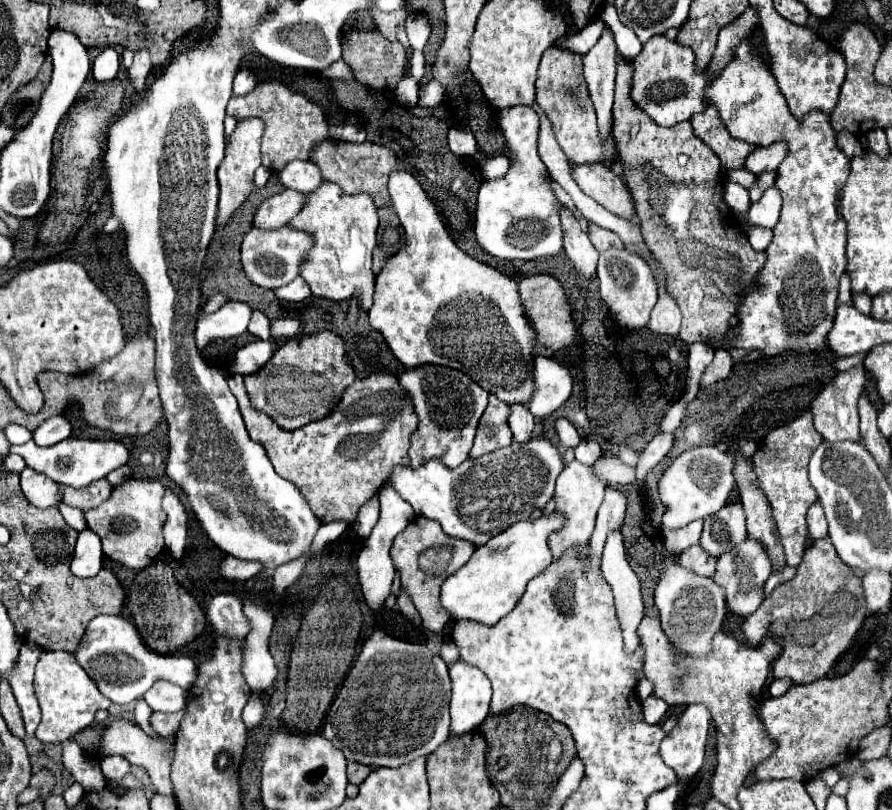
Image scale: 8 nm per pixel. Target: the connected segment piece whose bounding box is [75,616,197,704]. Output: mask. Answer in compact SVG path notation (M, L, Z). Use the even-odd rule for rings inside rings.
M97 616L89 622L77 650L75 658L81 668L95 680L103 696L113 704L129 704L143 698L143 694L157 682L167 680L189 690L197 678L197 666L187 656L163 656L147 650L135 626L123 616Z

